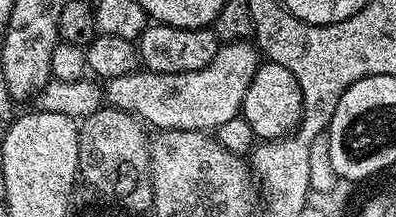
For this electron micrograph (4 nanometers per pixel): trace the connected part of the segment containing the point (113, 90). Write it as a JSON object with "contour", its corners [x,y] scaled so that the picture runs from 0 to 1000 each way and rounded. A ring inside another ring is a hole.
{"contour":[[[639,189],[576,194],[553,207],[545,258],[535,258],[530,290],[495,332],[407,341],[391,323],[351,313],[336,323],[323,350],[293,350],[275,364],[263,396],[263,452],[285,502],[323,512],[356,548],[371,585],[391,581],[386,594],[399,608],[412,599],[540,608],[556,571],[604,539],[611,465],[626,424],[626,387],[636,387],[636,350],[646,350],[654,300],[657,235]]]}

